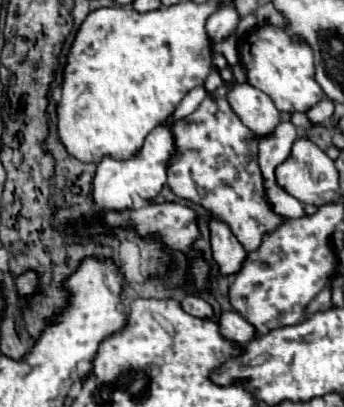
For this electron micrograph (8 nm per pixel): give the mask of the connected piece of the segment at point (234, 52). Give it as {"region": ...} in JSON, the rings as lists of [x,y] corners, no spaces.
{"region":[[[230,36],[230,38],[222,40],[222,42],[216,42],[216,44],[212,44],[212,46],[214,46],[216,52],[224,54],[224,58],[228,60],[230,66],[234,66],[234,64],[240,60],[240,58],[236,58],[236,56],[238,56],[238,40],[236,40],[234,36]]]}

